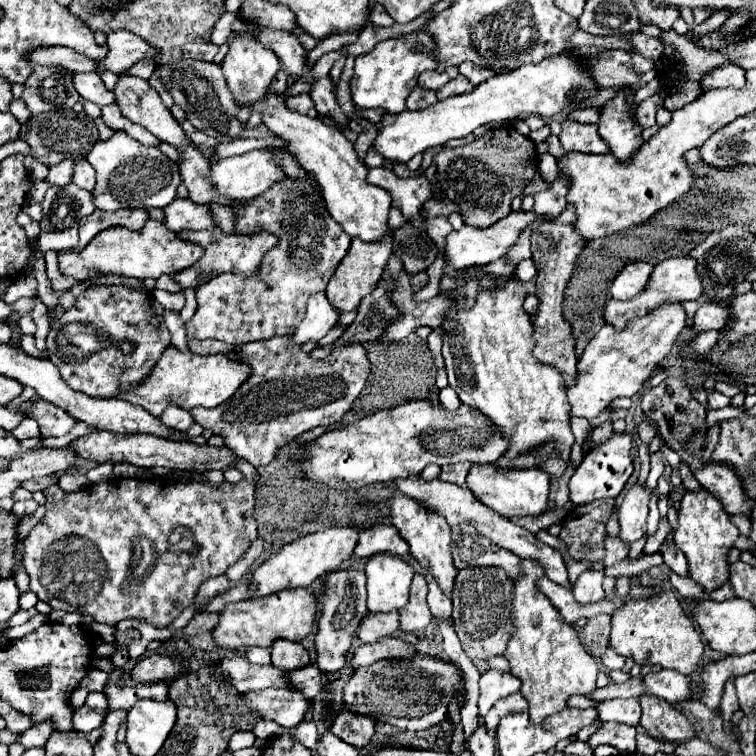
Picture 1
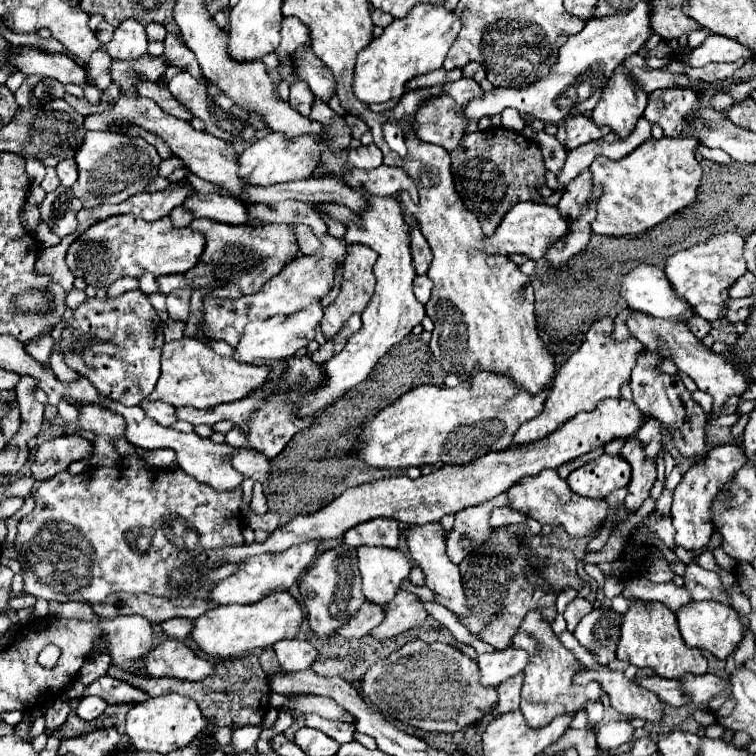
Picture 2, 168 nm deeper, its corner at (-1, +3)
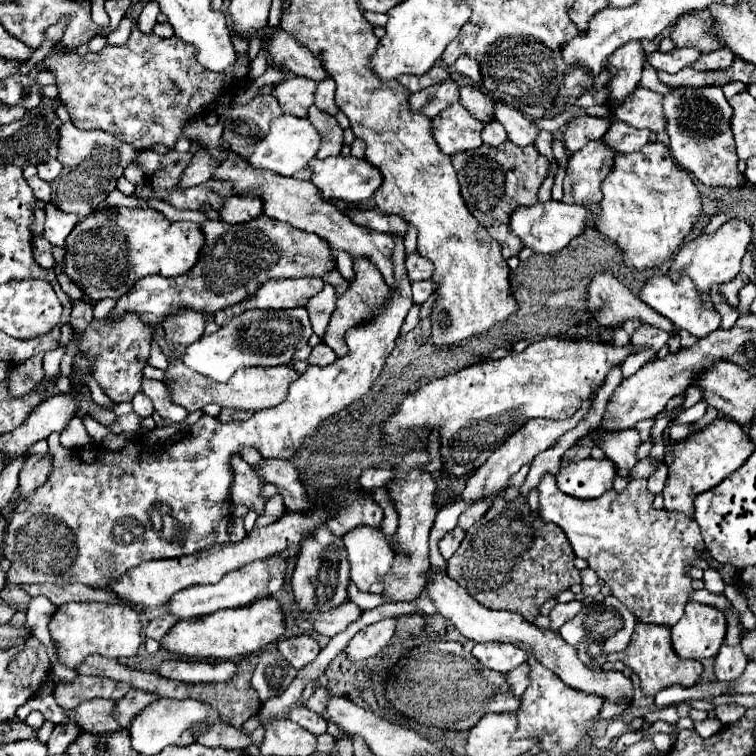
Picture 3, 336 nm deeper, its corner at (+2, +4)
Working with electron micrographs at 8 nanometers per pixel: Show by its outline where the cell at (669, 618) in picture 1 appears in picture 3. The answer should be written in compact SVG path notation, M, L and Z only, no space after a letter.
M639 620L635 624L629 646L621 652L609 654L607 660L609 662L621 660L621 662L625 662L625 666L631 666L631 670L641 680L641 690L643 690L645 696L653 696L655 692L659 692L661 688L667 688L669 684L693 686L701 678L701 672L703 672L703 664L699 660L685 660L685 658L677 656L677 652L671 646L671 628L669 626L643 624Z

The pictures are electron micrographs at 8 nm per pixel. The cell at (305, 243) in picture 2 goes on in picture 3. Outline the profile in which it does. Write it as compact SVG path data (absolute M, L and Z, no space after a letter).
M331 270L331 272L327 272L327 274L323 276L323 282L325 282L325 284L333 284L333 286L337 288L337 294L343 294L345 288L349 286L349 282L341 276L339 270Z

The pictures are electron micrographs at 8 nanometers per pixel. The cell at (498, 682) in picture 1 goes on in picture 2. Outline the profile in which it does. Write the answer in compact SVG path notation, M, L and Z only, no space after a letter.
M512 645L500 651L482 653L478 655L478 665L480 665L480 675L482 675L480 683L488 687L498 687L508 677L514 677L520 671L524 671L526 663L528 663L528 653Z

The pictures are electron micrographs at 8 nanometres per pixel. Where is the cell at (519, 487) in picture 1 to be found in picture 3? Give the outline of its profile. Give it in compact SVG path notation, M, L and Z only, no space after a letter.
M545 474L541 484L537 486L541 518L545 522L557 524L569 538L575 556L587 560L589 568L593 568L599 578L611 588L611 596L615 596L621 604L625 604L641 622L647 624L667 624L673 626L683 616L683 608L687 604L687 596L693 590L691 578L687 574L687 562L697 558L697 550L705 552L701 532L695 520L681 516L681 512L665 512L653 508L653 494L647 490L647 478L637 478L627 484L623 492L607 490L603 496L593 500L581 500L563 494L557 488L555 476Z

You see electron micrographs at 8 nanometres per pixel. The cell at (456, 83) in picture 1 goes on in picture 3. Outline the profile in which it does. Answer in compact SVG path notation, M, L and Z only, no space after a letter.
M473 86L459 88L459 102L473 118L481 122L487 122L489 116L493 116L493 98L489 94L479 92Z

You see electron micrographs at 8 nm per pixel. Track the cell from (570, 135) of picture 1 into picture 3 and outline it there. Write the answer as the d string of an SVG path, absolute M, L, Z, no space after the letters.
M577 116L571 122L567 122L563 132L565 148L571 152L581 150L591 140L601 140L601 136L609 130L611 120L609 118L593 118L593 116Z

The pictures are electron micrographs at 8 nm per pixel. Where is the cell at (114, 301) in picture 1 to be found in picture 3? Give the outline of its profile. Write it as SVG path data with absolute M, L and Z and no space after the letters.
M123 312L117 318L107 316L95 320L81 334L77 354L91 364L93 378L111 398L111 402L131 402L133 396L141 392L143 370L151 354L151 336L153 330L135 312Z

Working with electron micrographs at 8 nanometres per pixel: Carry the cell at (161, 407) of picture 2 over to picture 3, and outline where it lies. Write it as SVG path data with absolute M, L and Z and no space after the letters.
M141 392L131 400L131 404L133 404L133 412L135 412L137 416L141 416L141 418L149 418L149 416L153 416L153 412L155 412L153 402L151 402L145 394L141 394Z

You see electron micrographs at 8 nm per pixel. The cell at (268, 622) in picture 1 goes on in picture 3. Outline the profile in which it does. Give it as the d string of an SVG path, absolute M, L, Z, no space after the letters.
M261 598L245 608L217 610L209 616L197 620L179 620L169 634L161 640L163 648L191 658L215 658L215 660L235 660L237 656L253 654L271 642L285 636L285 614L275 598Z

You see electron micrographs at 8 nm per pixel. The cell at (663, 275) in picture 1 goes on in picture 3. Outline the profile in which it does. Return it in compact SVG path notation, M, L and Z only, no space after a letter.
M729 220L715 234L703 234L695 240L687 242L677 252L677 256L669 268L669 276L671 276L671 280L681 280L683 276L689 276L693 280L693 284L697 286L697 290L703 294L703 306L709 310L715 310L715 304L709 294L711 286L727 284L739 274L741 260L747 252L749 240L751 240L751 226L743 220Z

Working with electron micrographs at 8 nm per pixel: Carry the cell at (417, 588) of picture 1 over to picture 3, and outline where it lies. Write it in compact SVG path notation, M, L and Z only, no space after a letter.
M385 618L379 620L375 624L369 624L367 628L359 630L353 640L349 642L349 646L345 648L347 656L351 660L365 660L375 656L395 634L397 628L397 620L395 618Z

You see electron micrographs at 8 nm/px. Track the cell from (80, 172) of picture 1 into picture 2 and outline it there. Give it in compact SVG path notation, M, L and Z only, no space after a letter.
M64 159L64 161L60 161L60 165L56 165L56 173L58 173L60 185L64 185L64 187L74 185L74 181L76 181L76 177L78 177L78 169L76 169L74 159Z

